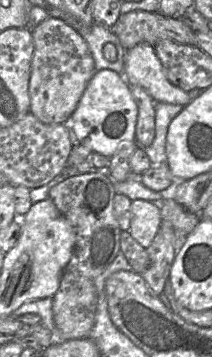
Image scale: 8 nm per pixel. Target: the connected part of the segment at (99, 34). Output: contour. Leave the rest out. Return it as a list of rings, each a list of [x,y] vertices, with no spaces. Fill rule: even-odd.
[[[93,22],[91,25],[83,25],[80,29],[80,34],[84,37],[90,48],[96,71],[111,69],[123,74],[124,55],[127,50],[123,48],[111,27]],[[107,42],[111,42],[116,46],[117,58],[115,61],[109,61],[104,57],[103,47]]]

